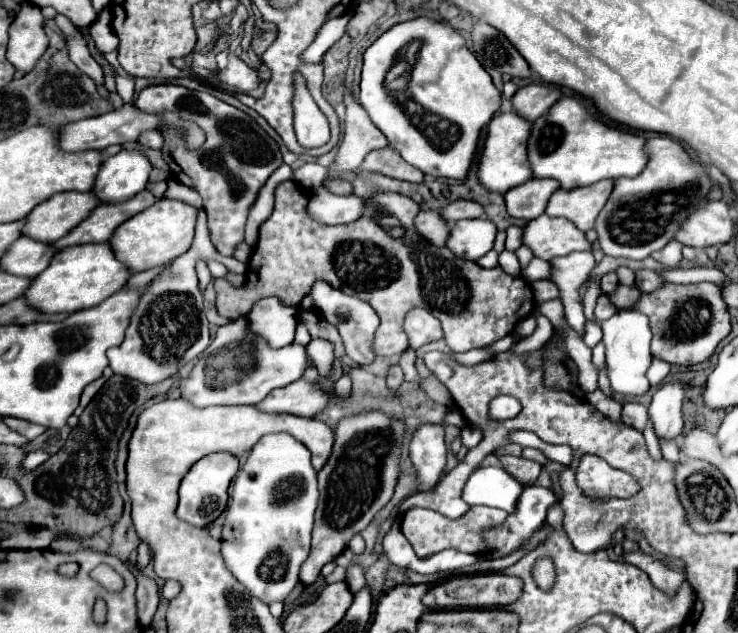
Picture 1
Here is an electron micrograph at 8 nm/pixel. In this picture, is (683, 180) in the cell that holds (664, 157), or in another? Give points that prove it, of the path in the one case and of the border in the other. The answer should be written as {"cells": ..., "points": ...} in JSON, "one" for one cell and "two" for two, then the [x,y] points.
{"cells":"one","points":[[675,169]]}

